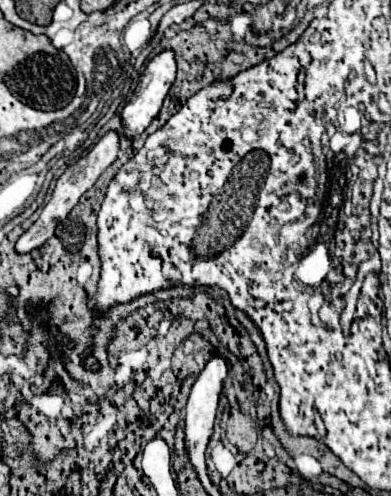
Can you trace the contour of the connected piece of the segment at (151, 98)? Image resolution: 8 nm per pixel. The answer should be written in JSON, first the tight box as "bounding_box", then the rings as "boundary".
{"bounding_box":[120,50,176,140],"boundary":[[[164,50],[148,62],[134,90],[132,100],[124,106],[120,114],[126,138],[136,140],[156,118],[170,86],[174,84],[174,78],[176,78],[174,52]]]}

